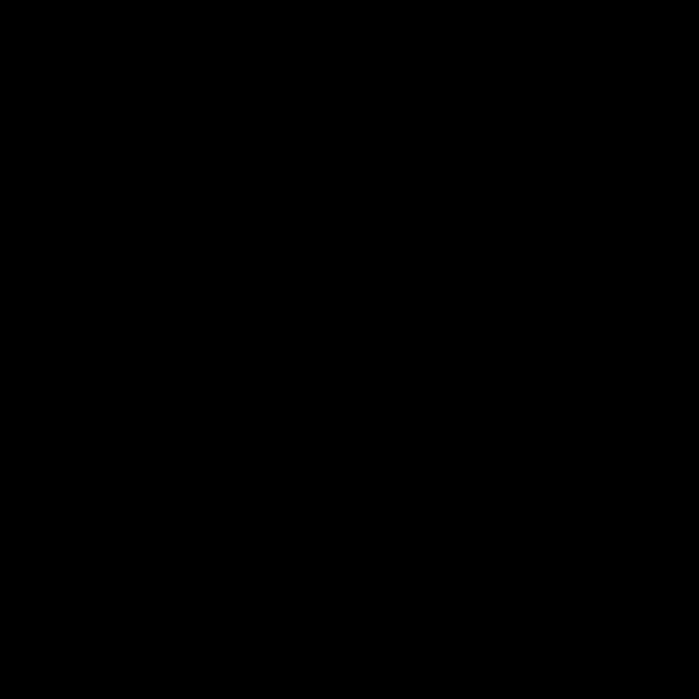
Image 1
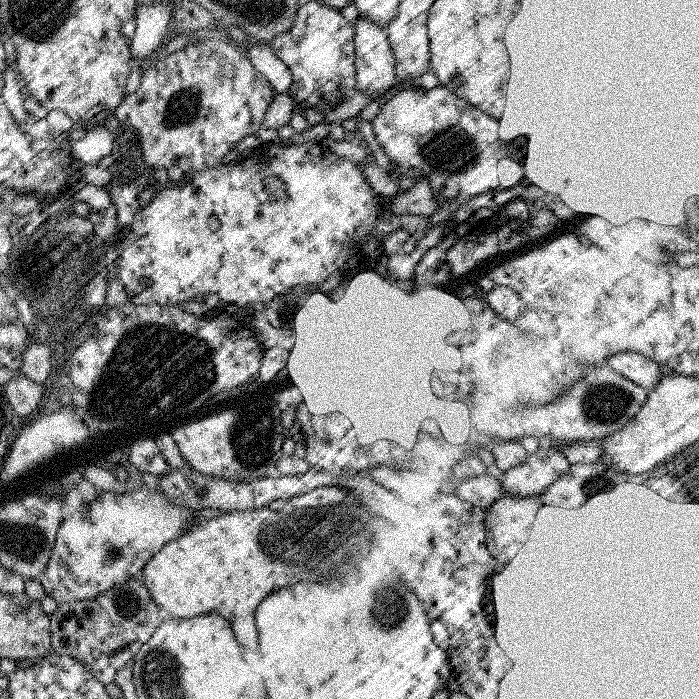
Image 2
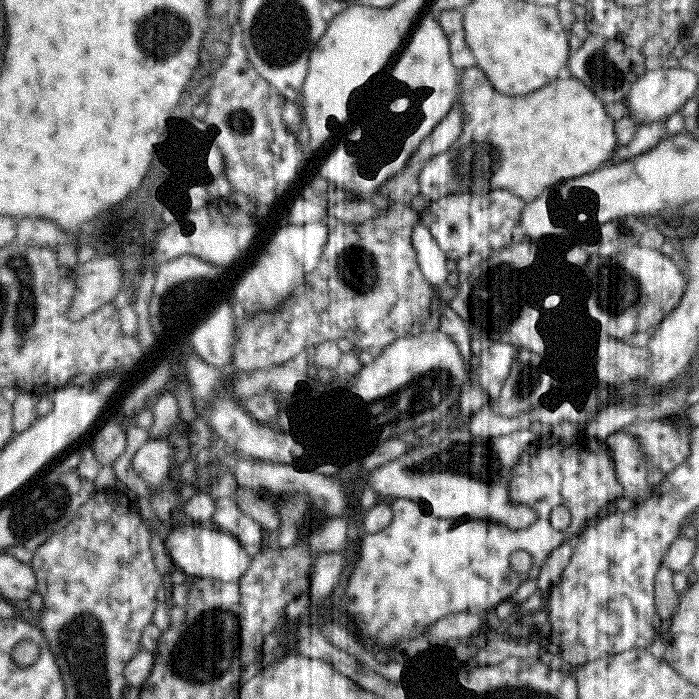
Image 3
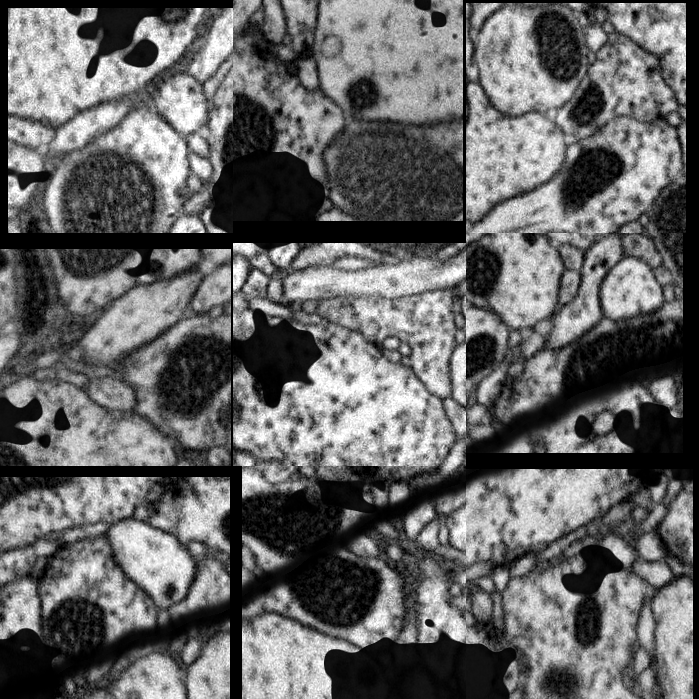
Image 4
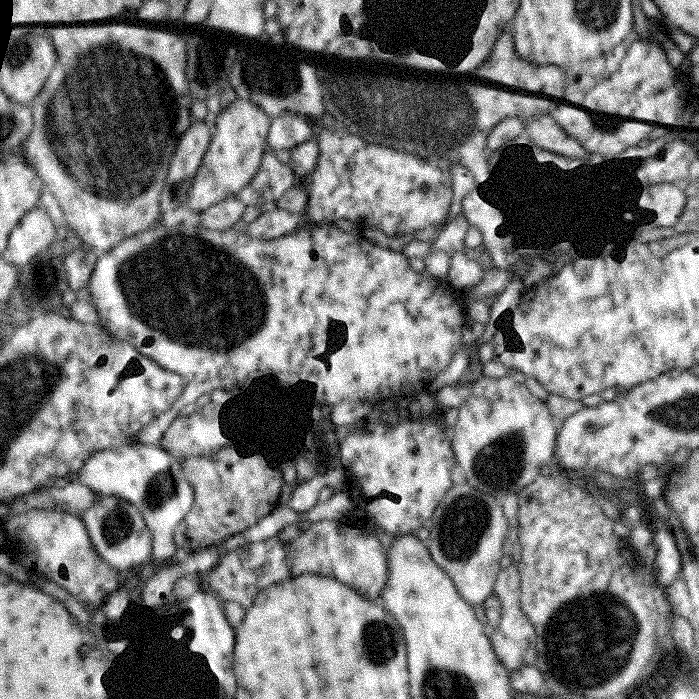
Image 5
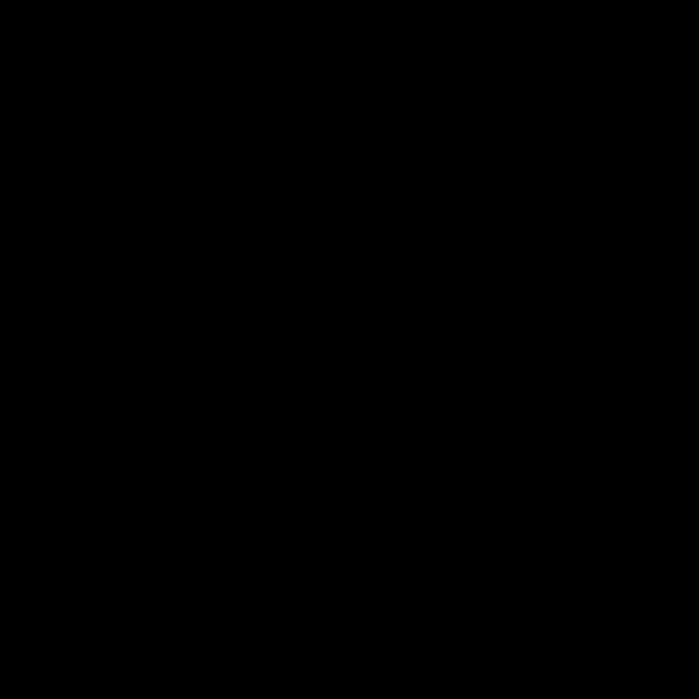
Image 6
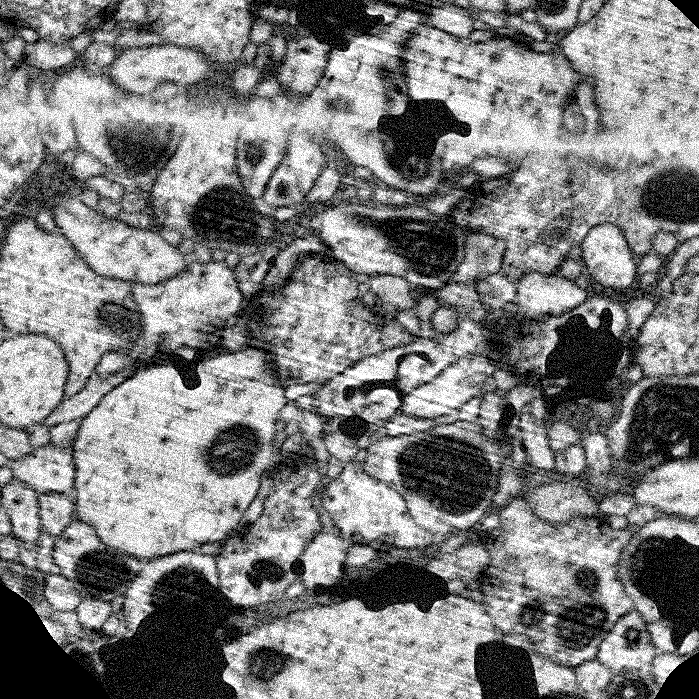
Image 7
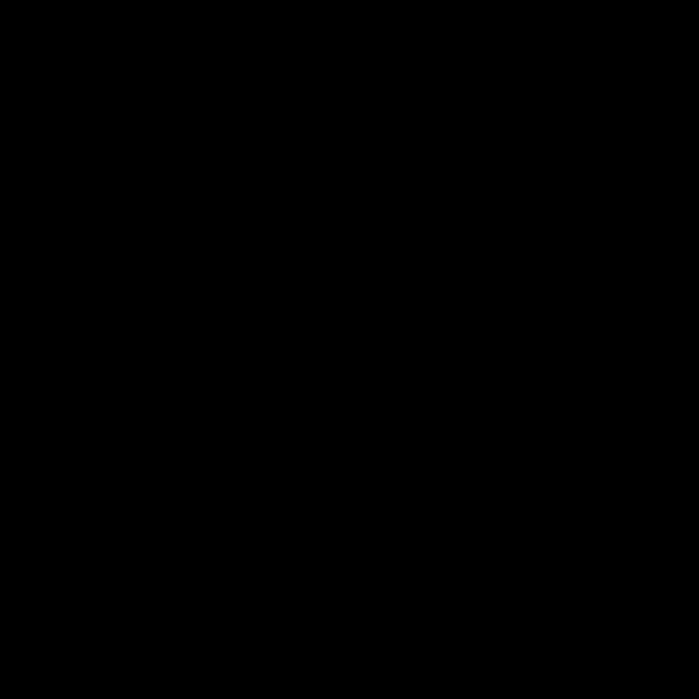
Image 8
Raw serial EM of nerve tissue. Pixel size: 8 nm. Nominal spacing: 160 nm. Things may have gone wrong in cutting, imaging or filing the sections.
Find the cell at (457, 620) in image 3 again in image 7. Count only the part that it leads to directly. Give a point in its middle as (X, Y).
(453, 20)

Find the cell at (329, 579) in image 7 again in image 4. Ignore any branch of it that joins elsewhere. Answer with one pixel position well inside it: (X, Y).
(180, 100)

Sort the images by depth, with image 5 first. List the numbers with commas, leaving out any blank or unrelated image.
5, 4, 2, 3, 7

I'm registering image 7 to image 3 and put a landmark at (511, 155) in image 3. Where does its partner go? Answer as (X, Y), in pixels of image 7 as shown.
(113, 315)

